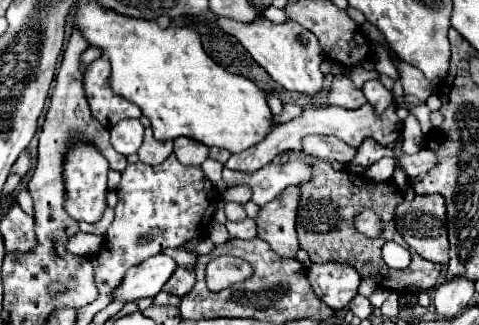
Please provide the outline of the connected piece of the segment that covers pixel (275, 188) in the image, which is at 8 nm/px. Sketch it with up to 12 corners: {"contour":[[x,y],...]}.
{"contour":[[303,160],[267,164],[257,172],[223,168],[227,186],[249,184],[253,202],[265,206],[287,186],[307,182]]}

